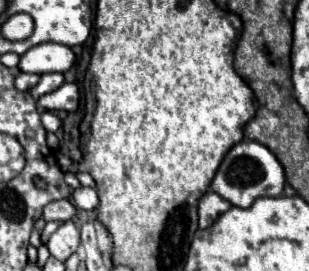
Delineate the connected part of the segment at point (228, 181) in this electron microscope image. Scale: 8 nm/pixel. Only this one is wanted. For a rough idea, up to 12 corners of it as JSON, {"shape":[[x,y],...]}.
{"shape":[[244,140],[210,184],[232,206],[280,196],[286,176],[264,144]]}

